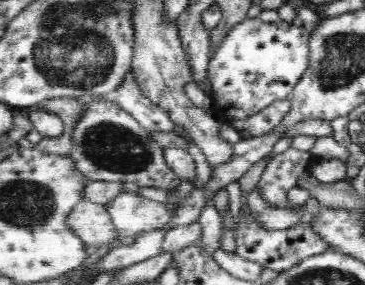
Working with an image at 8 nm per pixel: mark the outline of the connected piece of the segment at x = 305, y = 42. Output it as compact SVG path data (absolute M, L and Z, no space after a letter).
M247 17L233 27L220 42L220 45L210 52L207 70L212 88L209 92L212 100L210 113L224 125L233 120L247 120L273 102L289 98L294 86L309 69L309 36L310 34L303 26L281 20L277 23L263 22L259 17Z

